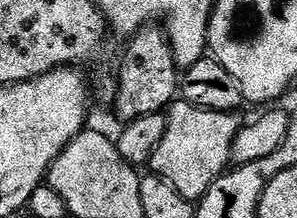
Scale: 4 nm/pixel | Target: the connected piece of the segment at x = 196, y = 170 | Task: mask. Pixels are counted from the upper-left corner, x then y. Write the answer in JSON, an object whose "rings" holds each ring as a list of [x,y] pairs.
{"rings":[[[182,98],[167,109],[168,125],[158,150],[150,161],[151,175],[161,176],[182,198],[198,202],[210,186],[229,171],[234,138],[239,134],[242,120],[236,112],[215,112],[194,106]]]}

